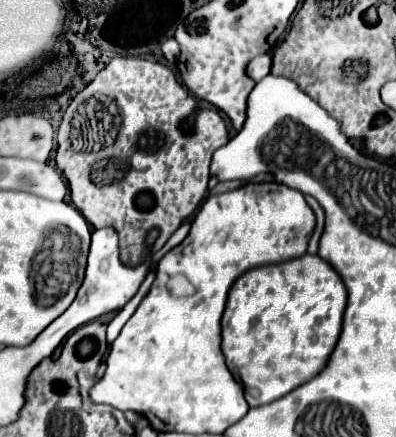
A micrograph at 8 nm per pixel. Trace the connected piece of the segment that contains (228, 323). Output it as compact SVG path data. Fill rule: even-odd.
M304 254L274 266L260 266L232 284L222 316L222 352L244 388L256 388L244 390L250 408L282 398L324 368L338 342L344 308L344 282L320 256Z

